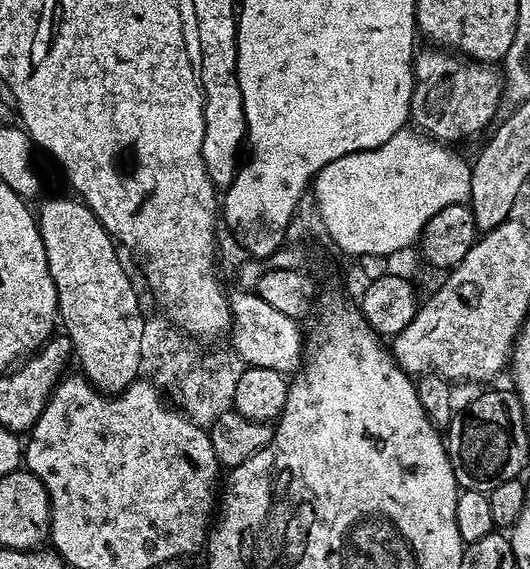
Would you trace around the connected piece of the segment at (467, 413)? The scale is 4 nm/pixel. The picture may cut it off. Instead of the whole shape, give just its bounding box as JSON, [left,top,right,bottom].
[443,392,509,492]

